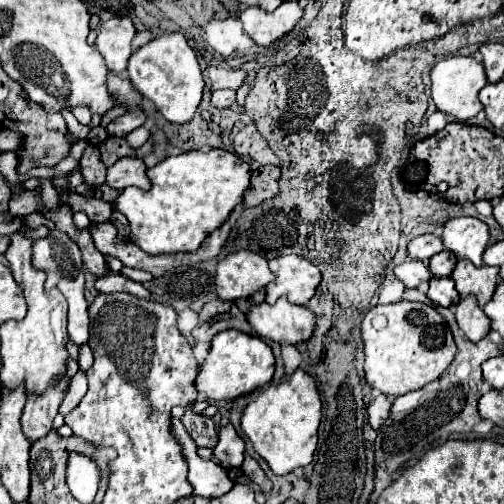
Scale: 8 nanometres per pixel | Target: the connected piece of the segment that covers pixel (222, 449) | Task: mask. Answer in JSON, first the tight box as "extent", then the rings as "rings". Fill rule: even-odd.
{"extent":[214,423,244,467],"rings":[[[232,423],[224,425],[218,433],[218,445],[214,447],[214,457],[222,467],[240,467],[244,459],[244,439],[236,433]]]}

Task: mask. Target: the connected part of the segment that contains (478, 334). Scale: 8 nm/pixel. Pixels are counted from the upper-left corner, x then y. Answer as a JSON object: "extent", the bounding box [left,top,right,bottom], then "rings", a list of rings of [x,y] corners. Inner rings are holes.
{"extent":[456,297,490,341],"rings":[[[464,297],[456,305],[456,321],[470,341],[480,341],[490,333],[490,319],[480,309],[476,297]]]}

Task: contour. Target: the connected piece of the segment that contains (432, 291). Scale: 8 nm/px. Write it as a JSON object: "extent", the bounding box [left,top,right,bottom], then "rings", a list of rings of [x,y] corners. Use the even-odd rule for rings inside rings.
{"extent":[428,277,460,307],"rings":[[[432,277],[430,289],[428,289],[428,299],[436,305],[442,305],[442,307],[454,307],[460,301],[460,295],[456,293],[454,281],[450,277],[446,277],[446,279]]]}

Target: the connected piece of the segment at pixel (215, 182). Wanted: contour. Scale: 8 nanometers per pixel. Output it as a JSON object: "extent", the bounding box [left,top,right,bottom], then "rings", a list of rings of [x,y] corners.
{"extent":[112,151,250,255],"rings":[[[188,151],[166,157],[148,169],[152,181],[150,191],[138,187],[124,189],[112,203],[114,211],[126,215],[130,223],[130,241],[148,255],[192,253],[200,243],[226,221],[236,205],[244,201],[250,183],[250,165],[230,151]]]}

